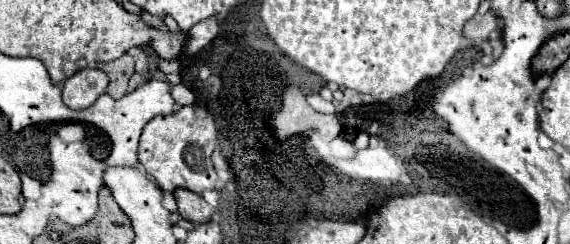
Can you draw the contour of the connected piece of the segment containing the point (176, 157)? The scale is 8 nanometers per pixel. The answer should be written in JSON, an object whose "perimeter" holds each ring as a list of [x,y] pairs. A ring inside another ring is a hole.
{"perimeter":[[[182,106],[176,114],[156,116],[144,126],[138,144],[138,162],[150,176],[154,176],[162,192],[186,188],[196,194],[202,194],[204,190],[212,190],[218,180],[210,160],[214,148],[216,126],[212,114],[202,106]]]}

